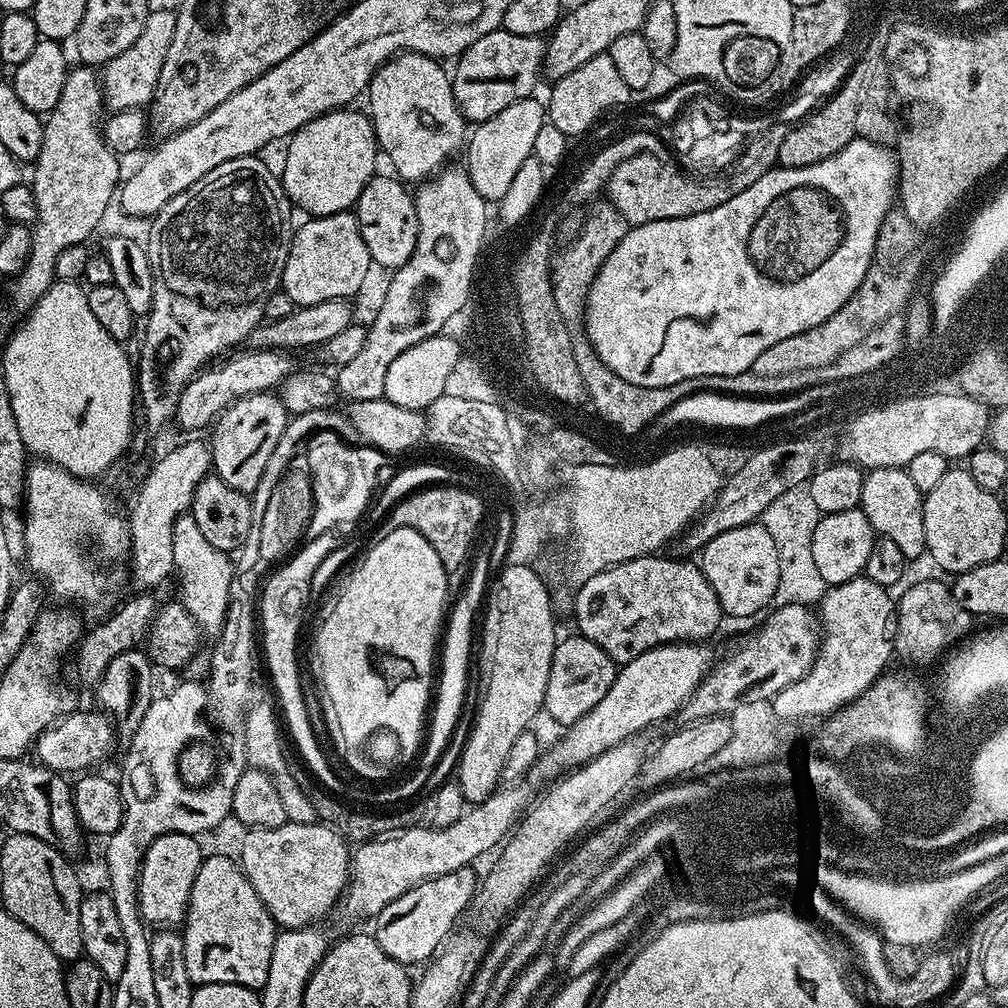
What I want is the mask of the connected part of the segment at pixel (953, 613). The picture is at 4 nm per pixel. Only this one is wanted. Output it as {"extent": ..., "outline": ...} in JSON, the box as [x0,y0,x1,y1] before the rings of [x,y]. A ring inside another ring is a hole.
{"extent":[893,580,974,664],"outline":[[[920,580],[897,601],[896,630],[893,651],[912,664],[928,664],[954,645],[963,641],[972,631],[974,617],[952,594],[951,587],[938,580]]]}

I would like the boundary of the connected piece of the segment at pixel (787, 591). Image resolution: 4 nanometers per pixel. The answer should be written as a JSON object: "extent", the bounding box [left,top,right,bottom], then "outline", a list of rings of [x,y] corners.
{"extent":[762,487,830,605],"outline":[[[803,487],[791,488],[786,490],[786,494],[778,494],[778,498],[774,498],[770,506],[766,506],[762,523],[766,530],[770,530],[774,546],[778,546],[780,581],[776,600],[780,604],[819,605],[820,599],[830,587],[818,571],[814,554],[810,551],[810,542],[814,542],[814,526],[818,526],[821,515],[814,498],[810,498],[810,494]]]}

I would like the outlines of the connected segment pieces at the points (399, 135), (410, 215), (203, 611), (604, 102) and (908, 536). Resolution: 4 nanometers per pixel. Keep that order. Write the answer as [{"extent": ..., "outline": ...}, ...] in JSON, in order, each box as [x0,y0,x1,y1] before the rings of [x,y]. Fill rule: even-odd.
[{"extent":[366,52,466,182],"outline":[[[401,52],[375,72],[366,89],[366,112],[372,118],[379,151],[388,155],[389,162],[396,167],[395,175],[404,182],[423,182],[436,176],[449,163],[447,160],[466,144],[466,121],[454,98],[449,69],[444,69],[440,64],[443,63],[439,59],[430,56],[417,52]]]},{"extent":[354,174,418,270],"outline":[[[377,174],[364,187],[354,205],[356,221],[362,230],[362,242],[366,242],[372,262],[391,270],[400,268],[411,258],[418,242],[418,214],[415,212],[414,196],[403,187],[407,188],[395,175]]]},{"extent":[174,514,233,633],"outline":[[[191,514],[178,517],[174,522],[174,576],[180,579],[178,600],[205,633],[219,633],[224,624],[233,567],[233,557],[206,542],[202,530],[198,530],[198,522],[194,522]]]},{"extent":[546,54,634,138],"outline":[[[607,54],[590,58],[590,62],[582,62],[578,70],[570,70],[570,74],[555,81],[551,87],[552,93],[546,99],[547,123],[558,126],[558,130],[570,138],[582,135],[603,112],[630,103],[634,96],[634,89],[626,86],[626,81],[618,75],[618,69]]]},{"extent":[859,468,926,562],"outline":[[[873,468],[865,475],[859,508],[864,511],[872,531],[877,537],[884,537],[902,550],[905,561],[915,562],[926,552],[926,526],[924,525],[924,496],[914,486],[914,481],[904,468]]]}]

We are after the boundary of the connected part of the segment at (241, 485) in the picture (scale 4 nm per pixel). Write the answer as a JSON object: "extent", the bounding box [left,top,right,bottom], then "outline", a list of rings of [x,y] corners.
{"extent":[210,392,290,494],"outline":[[[259,392],[230,405],[211,429],[210,447],[215,475],[234,486],[234,490],[249,494],[255,492],[258,478],[262,478],[266,461],[270,454],[274,454],[274,446],[278,446],[278,438],[282,438],[282,430],[286,430],[289,419],[290,414],[279,395],[272,392]]]}

